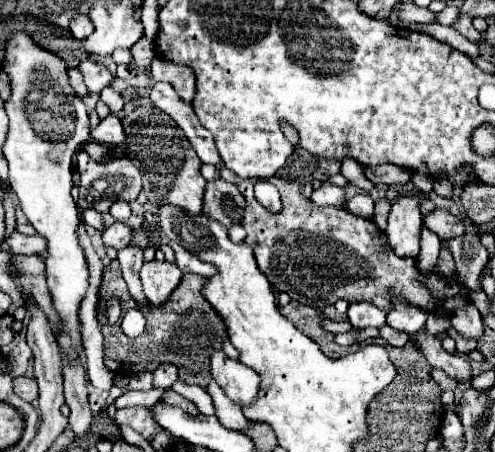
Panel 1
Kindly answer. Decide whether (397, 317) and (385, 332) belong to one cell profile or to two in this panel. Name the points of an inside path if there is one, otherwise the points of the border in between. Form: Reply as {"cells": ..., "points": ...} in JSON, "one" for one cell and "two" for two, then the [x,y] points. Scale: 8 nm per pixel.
{"cells":"two","points":[[387,324],[390,325],[390,327],[397,329],[398,331],[403,331],[404,333],[407,333],[409,336]]}

